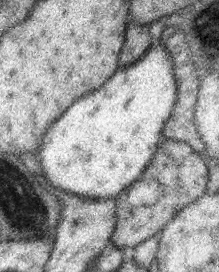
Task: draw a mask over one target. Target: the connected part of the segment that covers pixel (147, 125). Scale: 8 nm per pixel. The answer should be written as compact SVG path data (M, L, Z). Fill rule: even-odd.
M153 41L139 60L118 68L97 90L75 100L61 118L52 122L39 149L42 181L77 198L115 199L141 177L152 161L158 144L164 139L162 130L173 112L176 96L177 83L171 55L159 42Z

